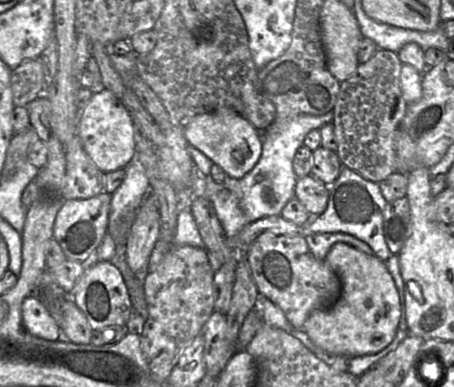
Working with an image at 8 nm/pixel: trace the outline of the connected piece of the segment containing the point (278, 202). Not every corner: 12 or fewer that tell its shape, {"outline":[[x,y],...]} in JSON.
{"outline":[[299,115],[273,122],[262,154],[239,180],[248,221],[281,215],[295,198],[293,160],[313,129],[333,122]]}

